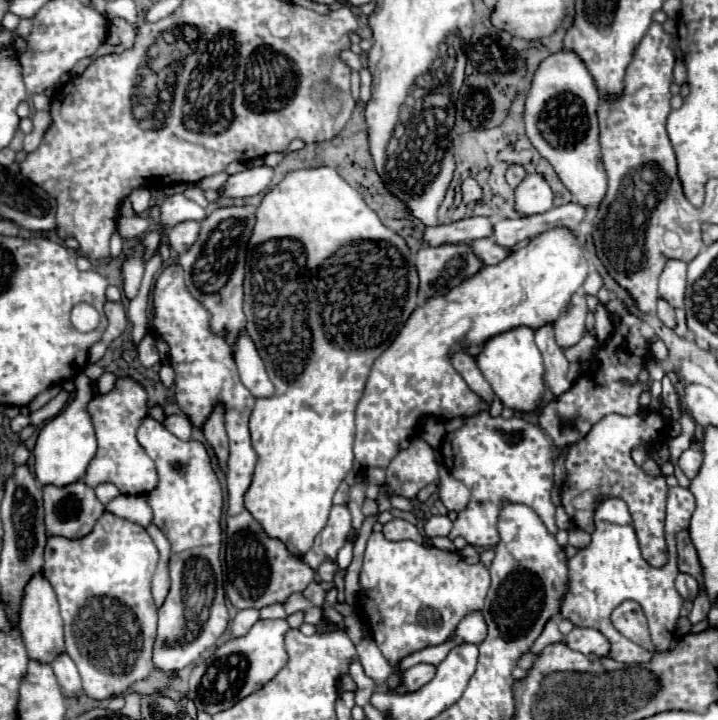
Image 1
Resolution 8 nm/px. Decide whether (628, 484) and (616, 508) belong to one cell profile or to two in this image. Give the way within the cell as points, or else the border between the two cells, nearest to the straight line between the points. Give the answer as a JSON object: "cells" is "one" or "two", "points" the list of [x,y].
{"cells":"two","points":[[591,534],[594,532],[593,516],[597,502],[605,498],[622,498],[627,503],[631,513],[636,537],[638,538],[643,556]]}

